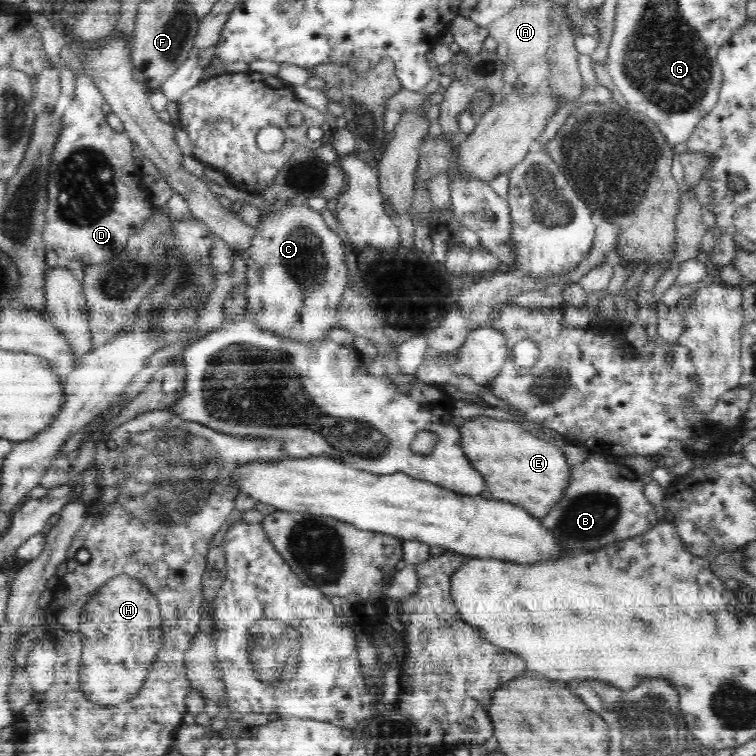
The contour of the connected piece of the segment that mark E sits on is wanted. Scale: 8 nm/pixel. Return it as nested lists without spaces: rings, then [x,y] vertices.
[[[478,416],[457,427],[462,437],[462,449],[470,465],[485,481],[486,492],[496,500],[526,508],[540,520],[563,498],[570,485],[573,466],[569,466],[561,449],[523,430],[520,423]]]

